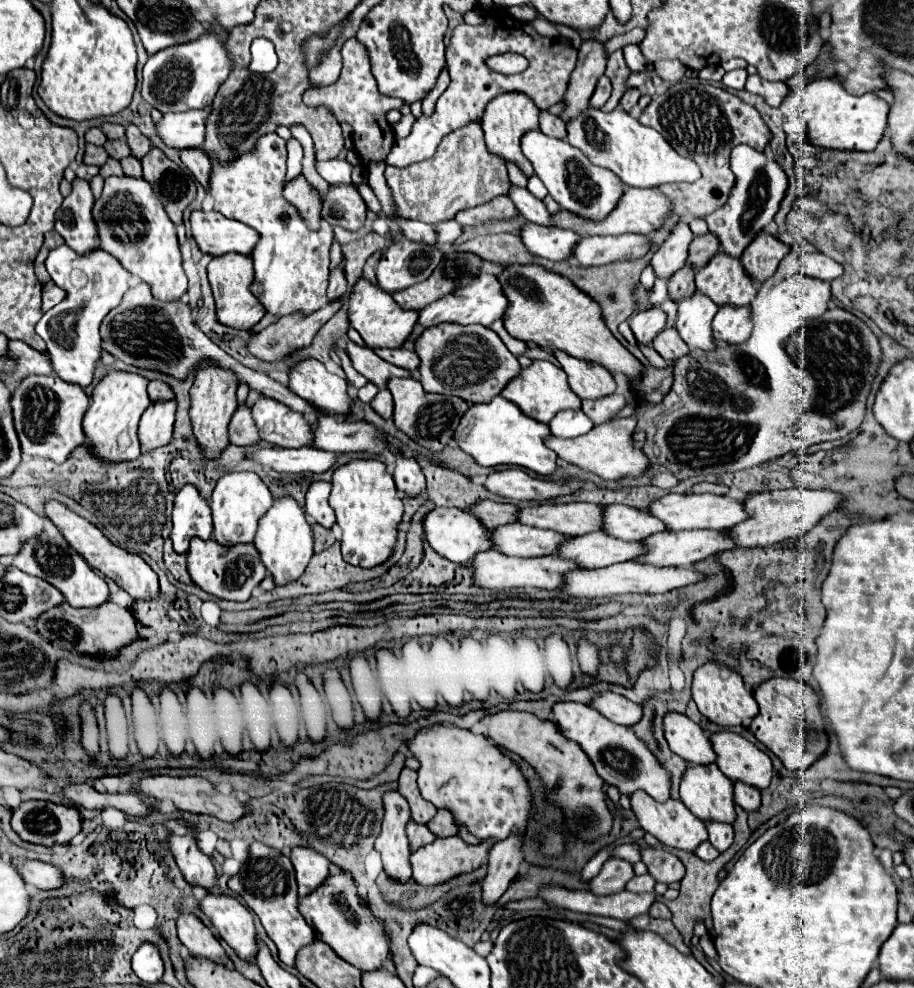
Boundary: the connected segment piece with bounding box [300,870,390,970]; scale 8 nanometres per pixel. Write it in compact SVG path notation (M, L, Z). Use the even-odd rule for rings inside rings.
M336 870L318 890L300 902L306 904L300 904L300 914L310 918L312 928L316 930L316 938L330 944L330 948L340 958L360 970L380 970L384 966L384 960L390 956L390 936L384 928L384 922L370 914L368 906L360 902L356 884L348 874Z

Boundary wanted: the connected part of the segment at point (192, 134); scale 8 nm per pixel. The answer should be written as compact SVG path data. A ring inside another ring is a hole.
M212 108L202 110L188 110L178 114L166 114L162 122L158 122L158 134L168 146L174 146L178 150L184 148L196 148L204 144L206 136L206 120L210 116Z

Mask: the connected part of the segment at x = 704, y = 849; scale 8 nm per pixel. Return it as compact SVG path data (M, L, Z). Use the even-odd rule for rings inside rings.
M704 840L704 842L700 842L698 848L696 848L696 856L702 858L702 860L714 860L714 858L718 856L718 850L716 850L708 840Z

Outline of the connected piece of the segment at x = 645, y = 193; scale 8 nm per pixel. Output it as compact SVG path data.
M626 188L626 192L622 194L622 198L618 200L616 208L604 218L604 220L590 220L590 218L582 218L582 216L576 216L574 212L566 212L566 210L558 210L556 214L550 214L552 222L560 228L568 228L580 236L608 236L608 234L650 234L652 230L660 228L664 218L668 216L670 212L670 204L668 204L668 198L650 188L650 190L644 190L644 188Z

